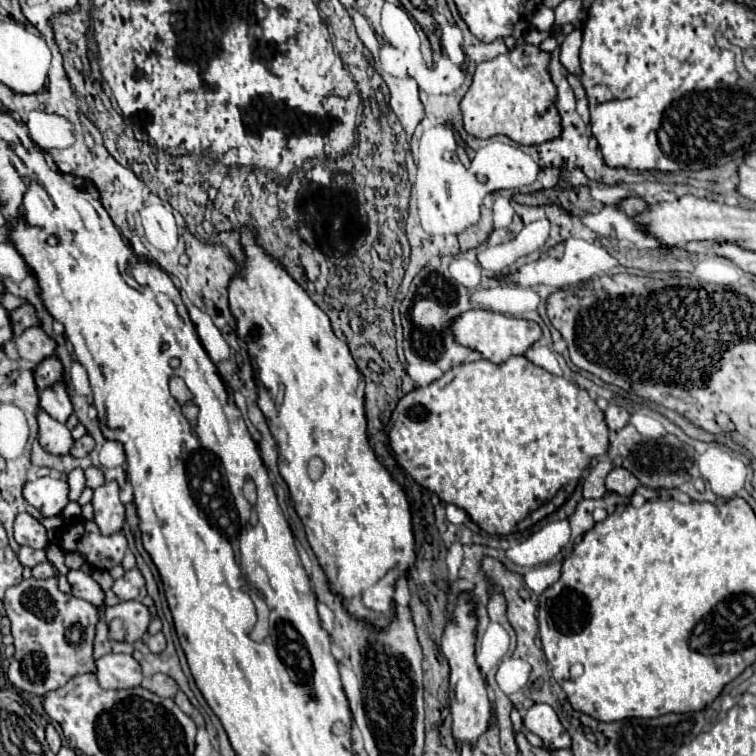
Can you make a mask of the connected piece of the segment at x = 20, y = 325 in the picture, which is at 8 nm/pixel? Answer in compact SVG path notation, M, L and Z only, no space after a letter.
M26 303L26 305L18 307L16 311L12 311L10 313L10 319L12 319L12 329L14 329L14 335L16 337L22 335L26 329L30 329L34 325L40 325L40 319L36 315L36 309L30 303Z

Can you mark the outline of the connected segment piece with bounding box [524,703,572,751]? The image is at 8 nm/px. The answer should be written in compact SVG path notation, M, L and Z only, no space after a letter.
M532 705L524 715L524 727L536 733L550 751L568 749L572 743L570 735L566 733L556 711L550 705Z

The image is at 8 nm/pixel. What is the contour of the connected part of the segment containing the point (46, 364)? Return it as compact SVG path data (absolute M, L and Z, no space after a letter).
M56 357L44 359L40 365L36 365L34 369L34 379L38 385L38 391L44 391L46 387L52 387L58 381L64 381L62 375L62 363Z

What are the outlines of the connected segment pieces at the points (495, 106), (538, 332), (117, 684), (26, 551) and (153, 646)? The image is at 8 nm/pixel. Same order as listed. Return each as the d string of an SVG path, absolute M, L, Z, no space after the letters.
M518 39L512 51L480 63L460 105L466 131L482 139L506 135L518 145L540 145L556 139L562 133L562 125L554 103L556 85L548 73L548 63L550 53L542 51L538 45L526 43L524 39Z
M488 309L466 311L462 317L458 317L452 323L452 327L454 327L454 337L458 339L458 343L462 343L464 347L480 351L482 357L490 359L492 363L504 363L512 355L526 353L542 337L542 329L536 321L514 319L514 317L506 317L506 315L488 311Z
M110 653L96 661L98 683L104 689L132 689L144 679L140 663L132 655Z
M20 547L18 551L18 559L24 567L34 567L42 561L48 561L46 557L46 551L36 551L36 549L30 549L30 547Z
M158 631L156 635L152 635L152 637L148 639L148 649L150 649L152 653L162 653L162 651L166 649L166 637L164 637L162 631Z

